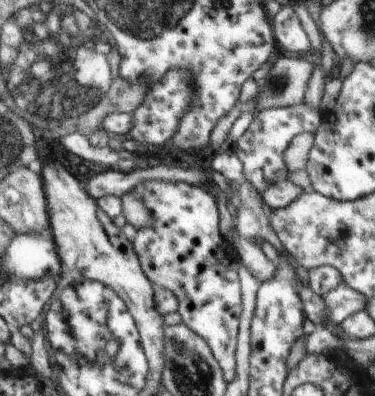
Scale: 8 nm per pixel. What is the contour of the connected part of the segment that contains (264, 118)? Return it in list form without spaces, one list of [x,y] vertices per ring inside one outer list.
[[[304,103],[268,107],[254,112],[247,129],[237,139],[233,153],[242,162],[244,177],[252,182],[258,193],[270,187],[272,182],[286,177],[287,167],[283,155],[291,139],[304,132],[316,134],[320,129],[322,116],[319,111],[309,109]]]

